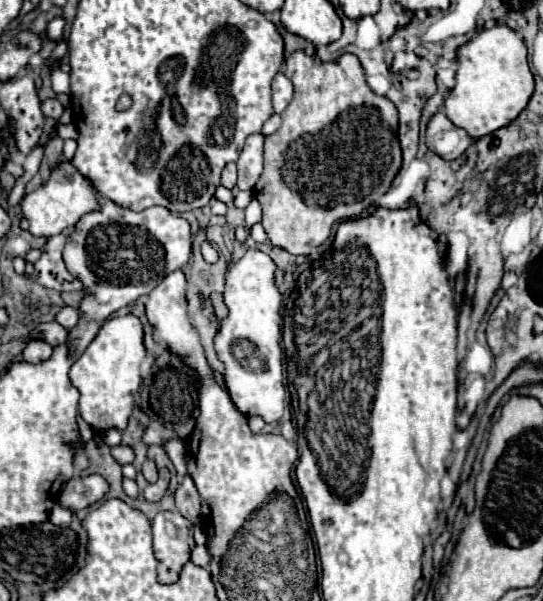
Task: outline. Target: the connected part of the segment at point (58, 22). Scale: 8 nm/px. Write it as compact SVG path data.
M57 17L57 19L53 19L53 21L49 23L49 27L47 27L47 33L45 33L45 37L47 37L49 41L57 41L57 39L61 37L61 33L63 33L63 25L65 25L63 17Z

